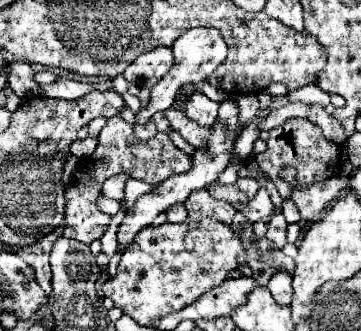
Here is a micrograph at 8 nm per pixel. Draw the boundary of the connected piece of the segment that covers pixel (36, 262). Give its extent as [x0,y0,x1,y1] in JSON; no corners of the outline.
[18,228,62,292]

